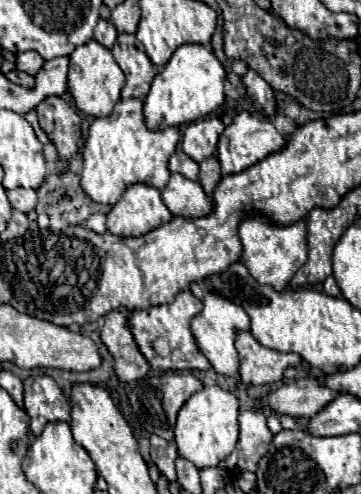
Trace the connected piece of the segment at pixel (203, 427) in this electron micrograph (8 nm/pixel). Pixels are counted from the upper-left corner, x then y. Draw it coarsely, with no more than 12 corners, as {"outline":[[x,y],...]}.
{"outline":[[202,387],[176,420],[178,455],[216,467],[238,443],[236,395]]}

